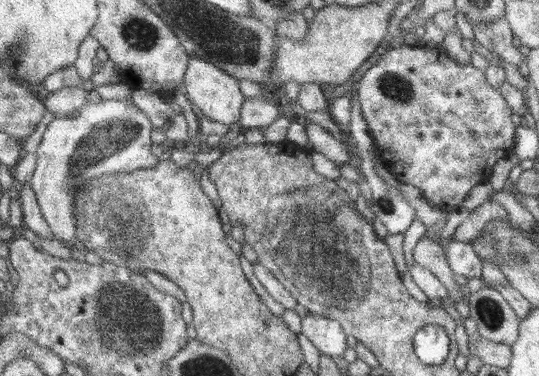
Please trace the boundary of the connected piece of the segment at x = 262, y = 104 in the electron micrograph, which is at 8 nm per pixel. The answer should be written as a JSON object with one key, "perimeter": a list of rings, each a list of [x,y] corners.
{"perimeter":[[[263,95],[245,98],[240,109],[242,127],[267,127],[282,113],[275,107],[274,102],[267,100]]]}

